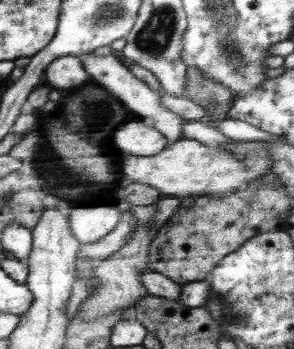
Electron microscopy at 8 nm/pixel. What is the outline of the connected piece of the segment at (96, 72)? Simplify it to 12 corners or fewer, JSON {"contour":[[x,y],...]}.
{"contour":[[116,53],[81,57],[92,82],[132,114],[151,118],[168,144],[186,120],[160,104],[157,90],[137,80]]}

